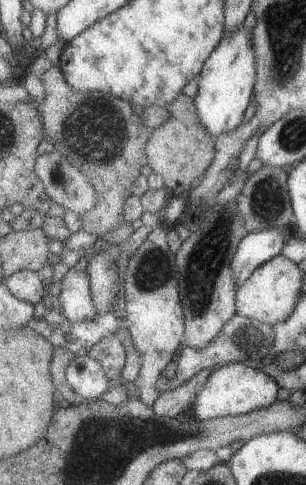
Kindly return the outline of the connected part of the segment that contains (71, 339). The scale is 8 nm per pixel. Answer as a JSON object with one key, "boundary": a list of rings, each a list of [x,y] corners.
{"boundary":[[[108,312],[105,314],[96,314],[91,320],[85,322],[71,322],[66,319],[60,324],[48,324],[45,320],[37,321],[34,317],[27,323],[35,332],[45,337],[53,346],[64,347],[75,356],[87,355],[88,350],[101,339],[108,336],[117,336],[116,329],[120,325],[118,314]]]}

